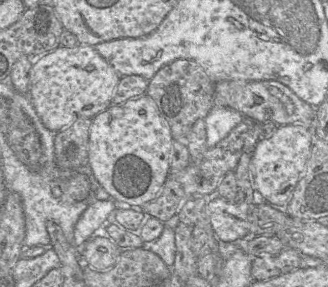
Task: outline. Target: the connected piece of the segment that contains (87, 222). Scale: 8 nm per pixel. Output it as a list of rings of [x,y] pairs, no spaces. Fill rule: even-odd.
[[[112,199],[90,204],[75,225],[72,245],[84,246],[97,230],[101,231],[108,221],[112,221],[111,214],[115,209],[116,205]]]

